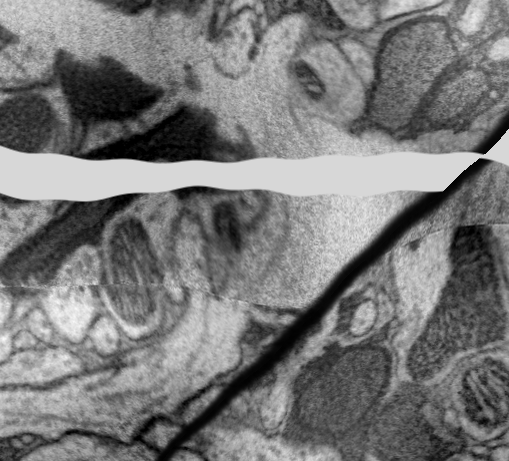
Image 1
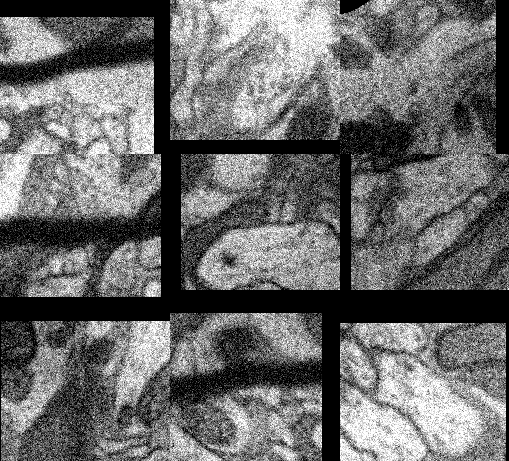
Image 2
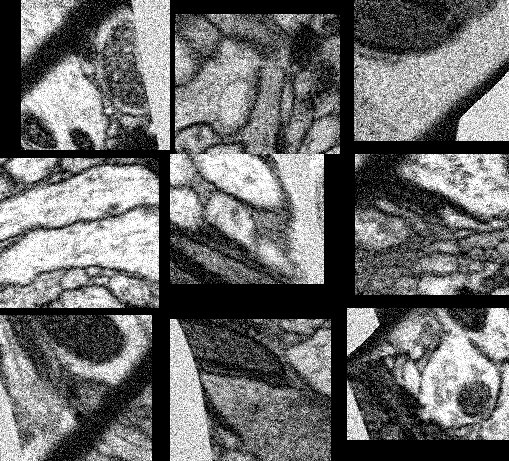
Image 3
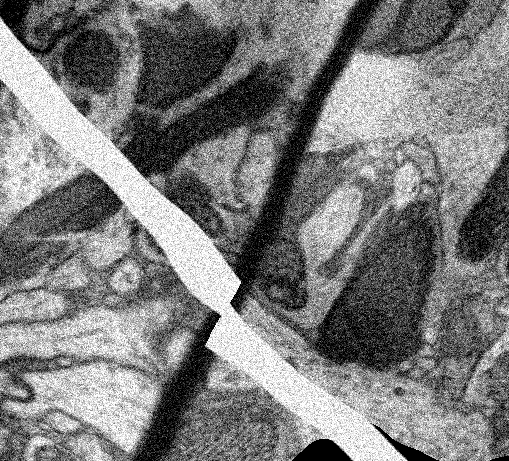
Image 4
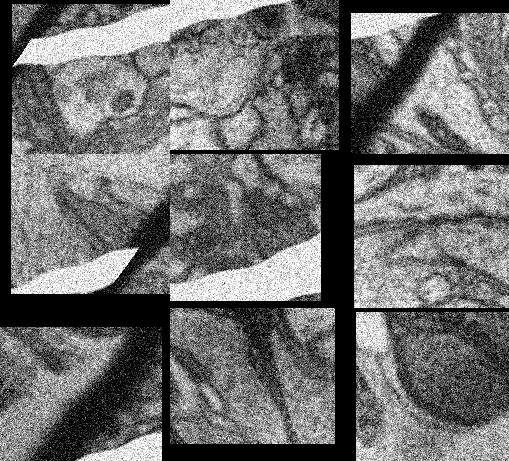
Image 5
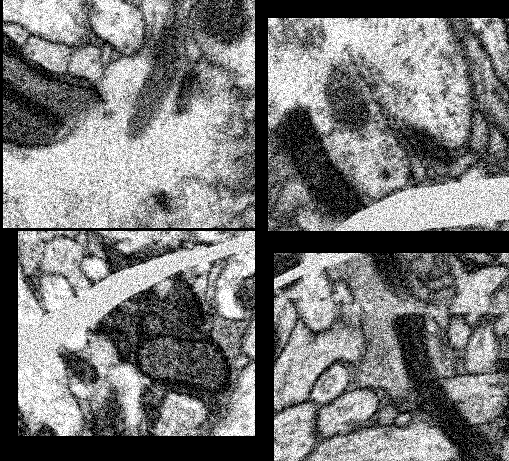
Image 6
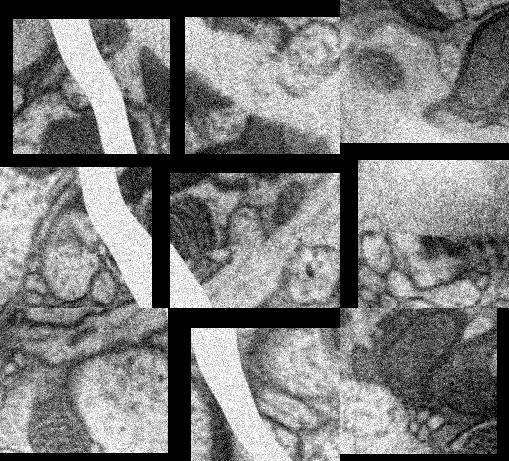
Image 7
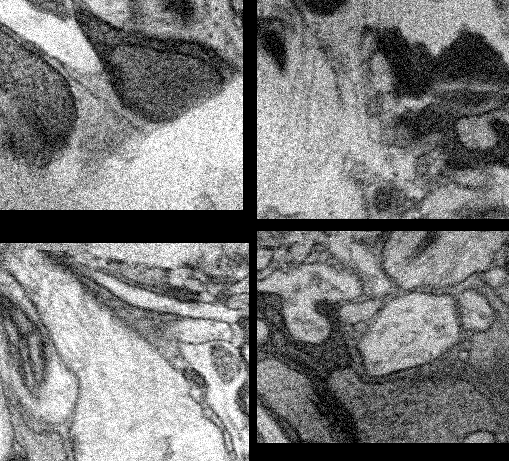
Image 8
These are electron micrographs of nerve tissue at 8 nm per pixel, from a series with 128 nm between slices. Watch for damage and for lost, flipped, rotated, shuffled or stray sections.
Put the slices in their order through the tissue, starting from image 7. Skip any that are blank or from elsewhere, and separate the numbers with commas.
7, 1, 4, 2, 6, 3, 5, 8

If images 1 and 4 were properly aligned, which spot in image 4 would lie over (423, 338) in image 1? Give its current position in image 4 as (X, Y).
(484, 196)

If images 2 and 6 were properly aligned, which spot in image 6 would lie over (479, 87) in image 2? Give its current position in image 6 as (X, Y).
(172, 56)

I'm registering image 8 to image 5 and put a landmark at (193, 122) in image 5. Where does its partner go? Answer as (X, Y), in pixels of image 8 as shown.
(412, 302)

